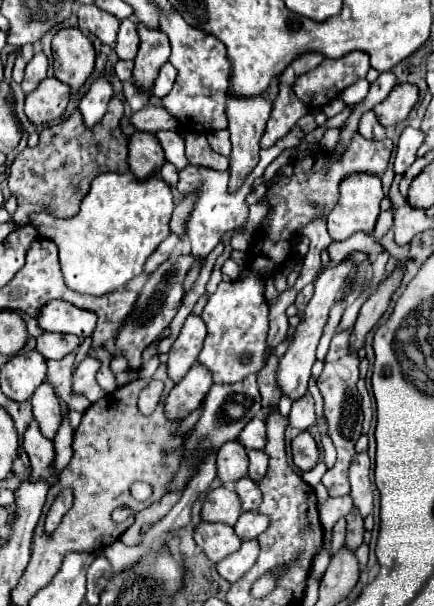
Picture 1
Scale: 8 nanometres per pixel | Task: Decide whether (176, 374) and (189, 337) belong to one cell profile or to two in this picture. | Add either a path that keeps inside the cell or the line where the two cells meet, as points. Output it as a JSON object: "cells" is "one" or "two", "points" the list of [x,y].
{"cells":"one","points":[[187,355]]}

